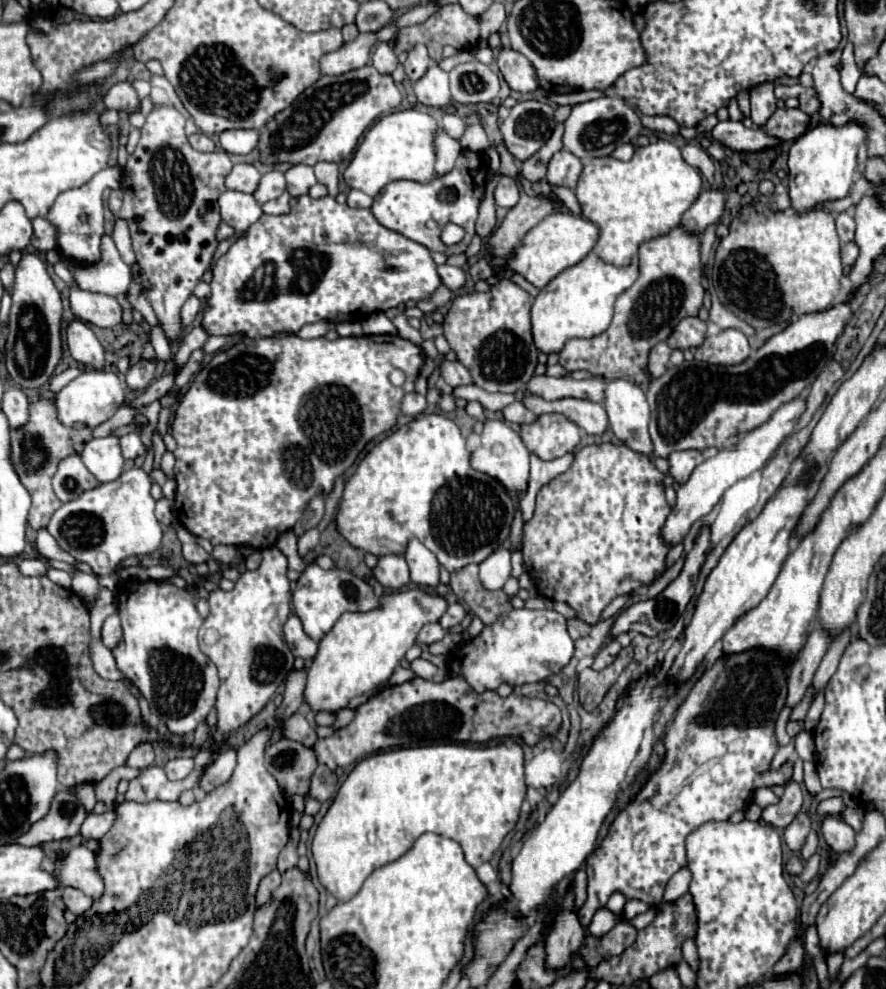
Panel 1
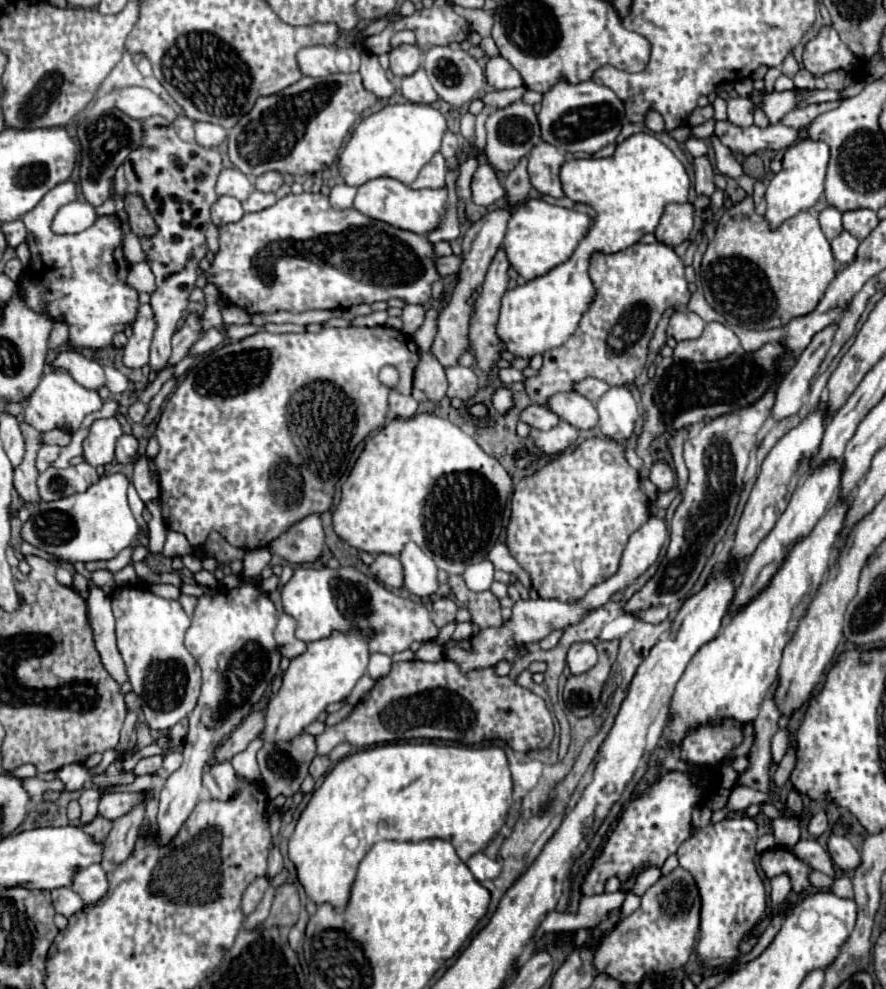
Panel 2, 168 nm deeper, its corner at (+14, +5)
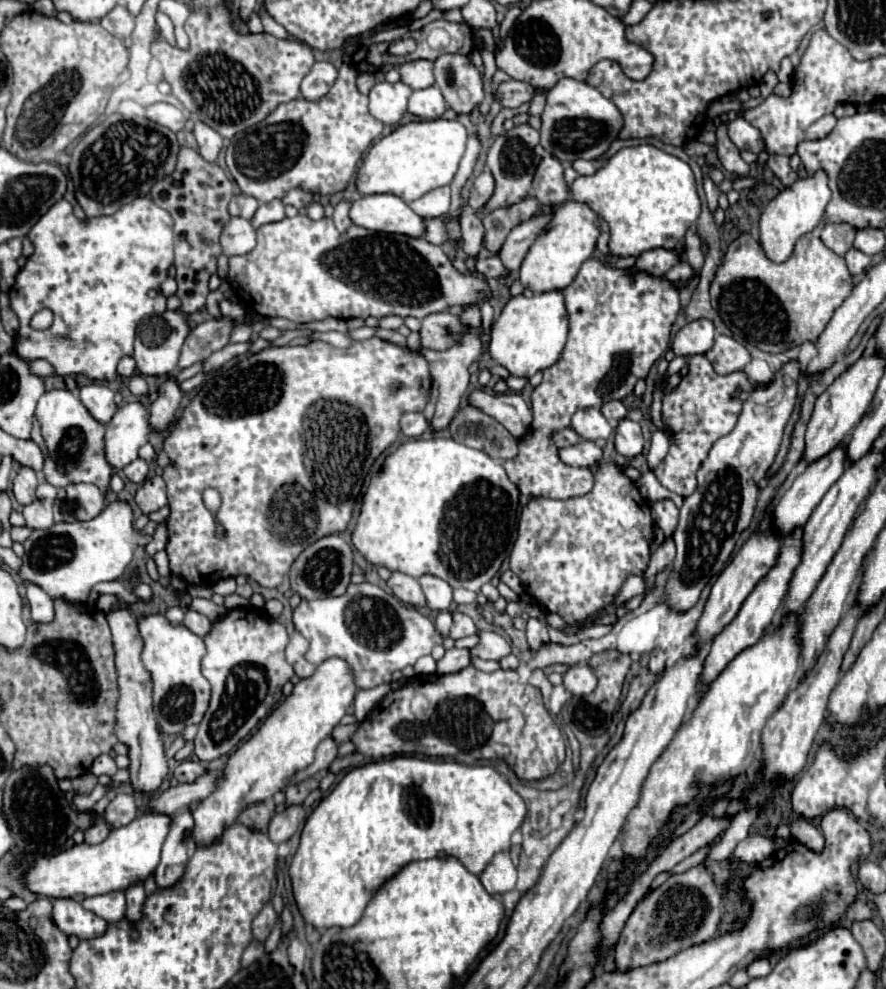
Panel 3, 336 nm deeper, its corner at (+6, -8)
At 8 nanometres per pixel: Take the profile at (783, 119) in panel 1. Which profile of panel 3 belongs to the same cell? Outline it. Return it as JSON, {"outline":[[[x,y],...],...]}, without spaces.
{"outline":[[[824,115],[822,119],[818,119],[816,123],[812,123],[808,129],[806,129],[806,139],[810,141],[816,141],[816,139],[822,139],[826,137],[836,125],[836,117],[834,115]]]}

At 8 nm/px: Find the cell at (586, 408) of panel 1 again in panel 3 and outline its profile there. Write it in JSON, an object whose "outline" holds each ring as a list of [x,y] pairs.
{"outline":[[[580,409],[572,417],[572,429],[588,441],[596,439],[608,439],[612,435],[612,427],[606,421],[606,417],[600,413],[600,409]]]}

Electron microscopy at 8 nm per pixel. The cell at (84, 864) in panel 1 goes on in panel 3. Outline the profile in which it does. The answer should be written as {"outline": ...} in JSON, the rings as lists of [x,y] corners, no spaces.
{"outline":[[[112,891],[112,893],[106,893],[106,895],[84,899],[82,907],[96,913],[96,915],[100,915],[108,923],[116,923],[116,921],[124,919],[126,897],[124,897],[122,891]]]}

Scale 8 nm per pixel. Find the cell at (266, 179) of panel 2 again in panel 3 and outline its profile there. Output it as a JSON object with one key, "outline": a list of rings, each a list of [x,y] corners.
{"outline":[[[292,189],[286,193],[286,197],[282,201],[284,201],[284,205],[294,205],[296,209],[302,209],[312,201],[312,195],[304,193],[302,189]]]}

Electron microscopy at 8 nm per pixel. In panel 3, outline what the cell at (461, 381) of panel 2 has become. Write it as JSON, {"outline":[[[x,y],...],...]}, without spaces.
{"outline":[[[482,389],[472,391],[470,403],[480,407],[484,413],[502,423],[516,439],[522,437],[532,421],[532,409],[520,397],[520,393],[504,393],[504,395],[488,395]]]}

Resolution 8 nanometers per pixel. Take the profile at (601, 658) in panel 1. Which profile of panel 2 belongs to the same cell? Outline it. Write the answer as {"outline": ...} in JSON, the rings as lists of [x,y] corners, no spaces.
{"outline":[[[580,642],[580,644],[572,644],[572,648],[568,650],[566,664],[572,674],[582,674],[590,670],[596,664],[596,660],[598,660],[598,654],[596,654],[594,642]]]}

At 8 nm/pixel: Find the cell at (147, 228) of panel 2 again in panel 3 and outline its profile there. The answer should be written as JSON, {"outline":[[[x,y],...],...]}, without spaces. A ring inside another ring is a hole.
{"outline":[[[138,197],[130,205],[124,205],[120,215],[80,221],[72,213],[72,205],[66,199],[60,199],[38,219],[28,237],[34,243],[34,253],[26,259],[26,265],[18,271],[16,281],[8,291],[10,309],[20,319],[14,351],[26,363],[46,359],[58,377],[84,375],[94,381],[114,381],[118,377],[118,361],[134,351],[138,321],[146,315],[166,311],[166,297],[160,293],[160,285],[168,279],[168,267],[174,261],[170,213],[158,207],[152,199]],[[150,289],[158,291],[158,299],[148,297]],[[40,309],[50,309],[54,313],[54,325],[46,331],[32,331],[28,321]]]}

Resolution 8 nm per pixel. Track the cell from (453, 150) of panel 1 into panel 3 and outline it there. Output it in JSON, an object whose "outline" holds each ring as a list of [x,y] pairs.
{"outline":[[[448,185],[438,187],[438,189],[426,193],[424,197],[412,201],[410,209],[414,209],[414,213],[418,213],[424,221],[446,215],[450,209],[450,187]]]}

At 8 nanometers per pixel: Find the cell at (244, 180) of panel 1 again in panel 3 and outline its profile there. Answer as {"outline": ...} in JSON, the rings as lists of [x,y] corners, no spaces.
{"outline":[[[238,195],[230,201],[230,215],[232,217],[244,217],[244,219],[252,219],[252,215],[258,209],[258,201],[254,197],[246,197],[246,195]]]}

